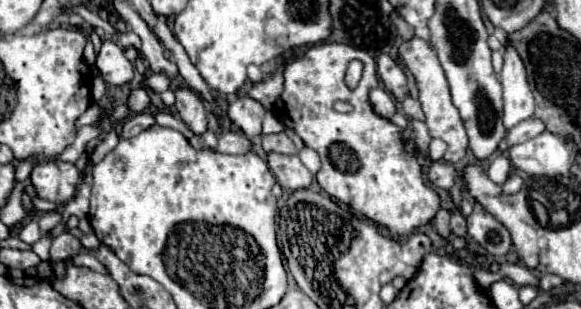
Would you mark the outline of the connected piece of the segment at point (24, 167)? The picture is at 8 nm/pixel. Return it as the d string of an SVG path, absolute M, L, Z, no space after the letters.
M22 160L22 162L16 162L16 180L20 182L20 180L28 178L28 176L30 176L30 172L32 172L32 168L34 168L36 164L38 164L38 162L32 162L32 160Z

